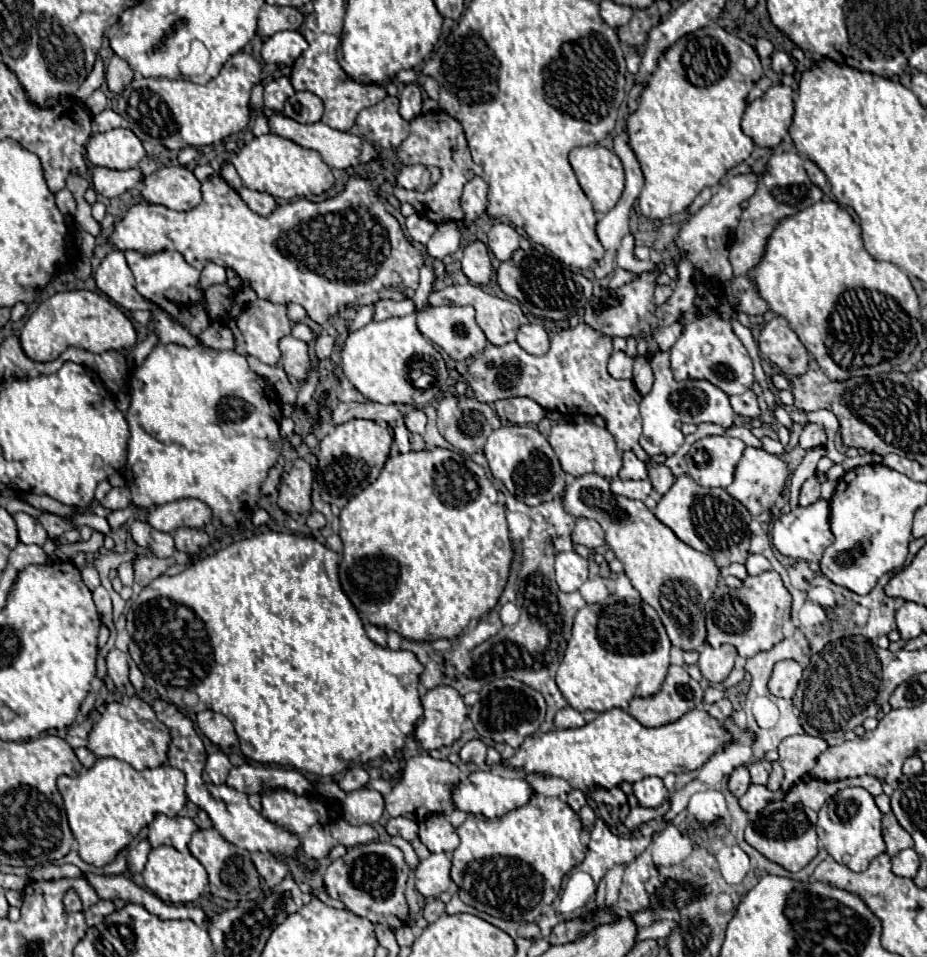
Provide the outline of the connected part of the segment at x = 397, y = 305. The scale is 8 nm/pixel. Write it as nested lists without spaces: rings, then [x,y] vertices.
[[[410,299],[404,301],[378,301],[374,305],[374,321],[384,321],[390,317],[402,317],[414,311],[414,303]]]

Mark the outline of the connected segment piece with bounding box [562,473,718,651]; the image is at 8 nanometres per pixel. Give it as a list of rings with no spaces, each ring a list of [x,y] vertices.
[[[586,473],[576,477],[562,495],[564,509],[574,517],[586,517],[600,523],[606,531],[606,543],[624,565],[626,577],[642,595],[644,603],[656,609],[672,645],[684,651],[698,651],[704,645],[704,603],[712,597],[718,583],[718,567],[712,557],[682,543],[654,513],[642,503],[610,491],[608,479]]]

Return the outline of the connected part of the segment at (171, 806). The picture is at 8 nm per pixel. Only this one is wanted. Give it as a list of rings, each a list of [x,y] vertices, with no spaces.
[[[104,757],[90,769],[82,769],[76,777],[58,777],[58,791],[64,797],[70,829],[78,841],[82,861],[104,867],[132,843],[142,827],[150,825],[156,815],[176,817],[186,805],[184,773],[180,769],[162,767],[156,771],[136,771],[126,761]]]

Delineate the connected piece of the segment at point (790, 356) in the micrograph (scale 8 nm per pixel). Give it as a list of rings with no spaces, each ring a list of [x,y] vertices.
[[[774,317],[760,331],[760,351],[788,375],[800,375],[808,365],[808,351],[788,327],[786,319]]]

